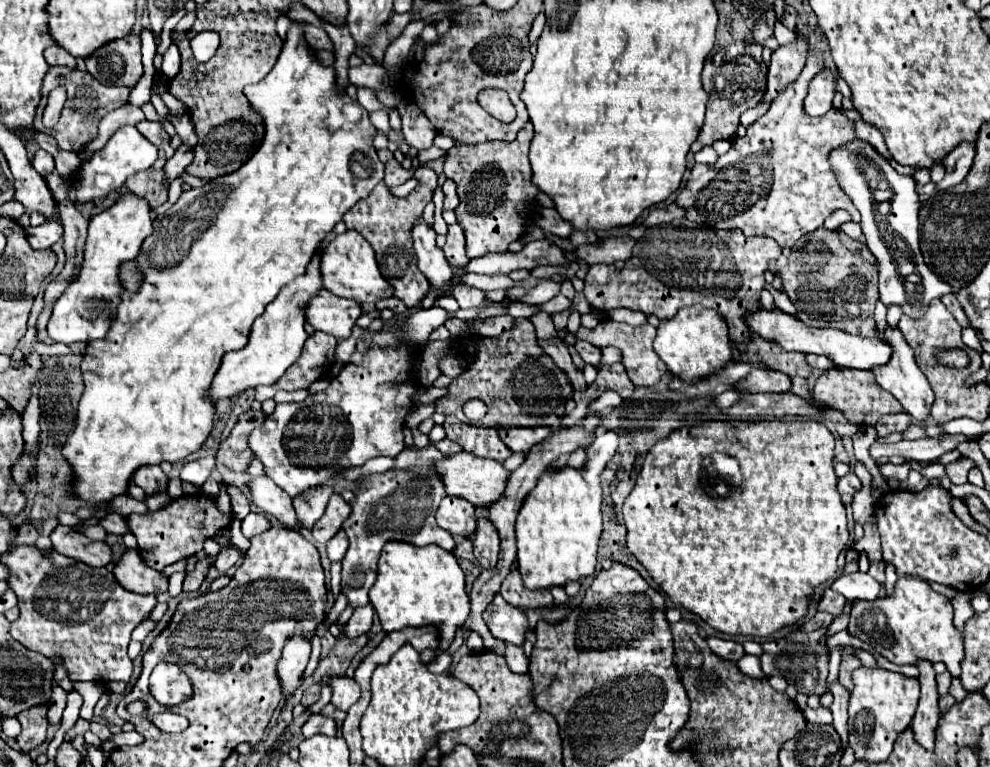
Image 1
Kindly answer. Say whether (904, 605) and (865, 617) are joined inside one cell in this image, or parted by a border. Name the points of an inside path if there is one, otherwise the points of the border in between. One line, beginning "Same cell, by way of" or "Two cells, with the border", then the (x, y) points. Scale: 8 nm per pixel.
Same cell, by way of (871, 607)

